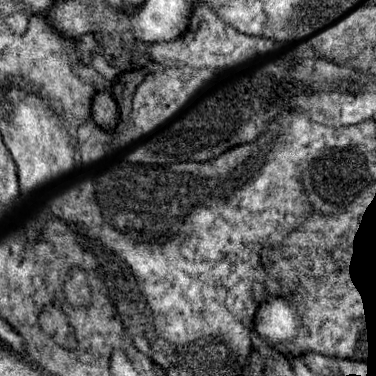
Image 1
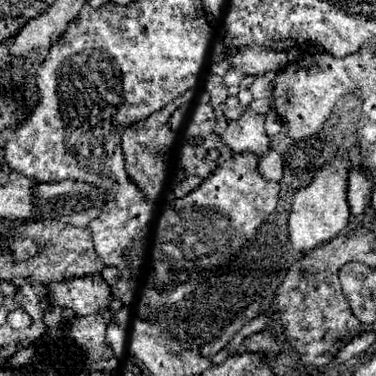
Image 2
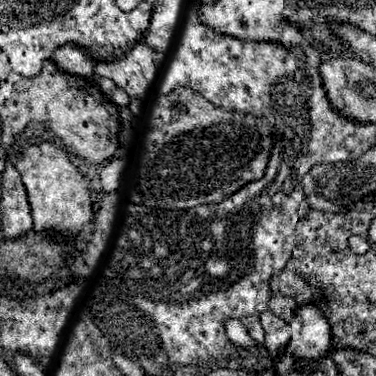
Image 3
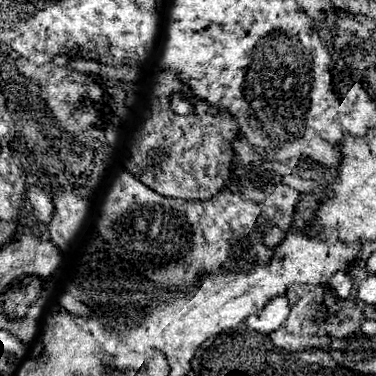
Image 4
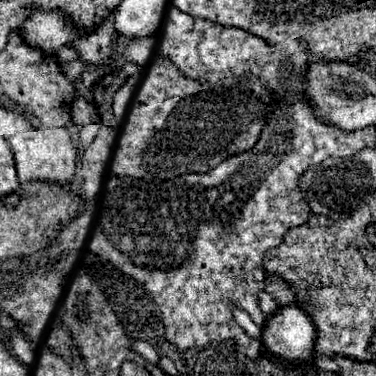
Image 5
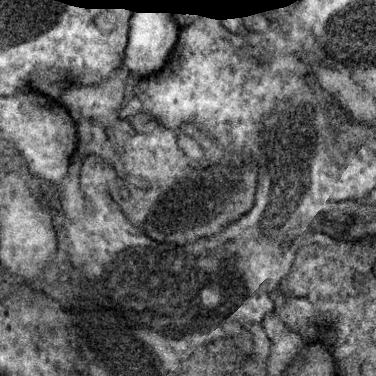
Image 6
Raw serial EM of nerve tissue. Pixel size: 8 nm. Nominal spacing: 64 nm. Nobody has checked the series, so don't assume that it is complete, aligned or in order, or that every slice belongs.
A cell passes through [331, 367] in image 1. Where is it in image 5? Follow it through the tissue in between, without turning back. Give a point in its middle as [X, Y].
[326, 364]

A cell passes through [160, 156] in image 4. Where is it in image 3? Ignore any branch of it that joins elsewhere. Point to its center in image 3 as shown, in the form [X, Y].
[170, 160]

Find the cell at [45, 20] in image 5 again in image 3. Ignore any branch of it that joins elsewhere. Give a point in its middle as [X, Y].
[70, 59]

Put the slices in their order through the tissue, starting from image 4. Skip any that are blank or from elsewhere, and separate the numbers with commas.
4, 2, 6, 3, 5, 1

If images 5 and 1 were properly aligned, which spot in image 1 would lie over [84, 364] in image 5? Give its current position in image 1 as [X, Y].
[74, 345]

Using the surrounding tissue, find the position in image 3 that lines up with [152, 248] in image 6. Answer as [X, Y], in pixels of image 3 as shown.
[153, 217]

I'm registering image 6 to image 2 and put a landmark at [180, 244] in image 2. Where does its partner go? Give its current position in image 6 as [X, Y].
[160, 288]

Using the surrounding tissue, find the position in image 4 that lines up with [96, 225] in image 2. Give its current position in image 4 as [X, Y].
[290, 190]

